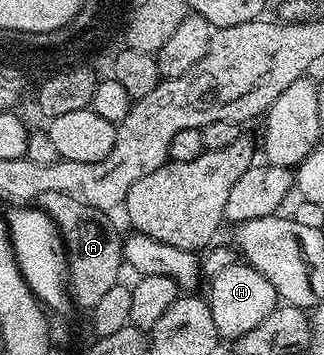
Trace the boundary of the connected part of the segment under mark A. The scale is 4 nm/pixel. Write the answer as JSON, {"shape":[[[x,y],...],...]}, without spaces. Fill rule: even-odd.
{"shape":[[[59,191],[40,193],[40,197],[36,200],[36,207],[55,223],[66,247],[70,298],[83,309],[94,307],[108,294],[108,289],[112,289],[112,285],[116,285],[123,278],[123,236],[121,234],[118,236],[117,229],[110,224],[109,214],[96,210],[92,205],[68,193]]]}

